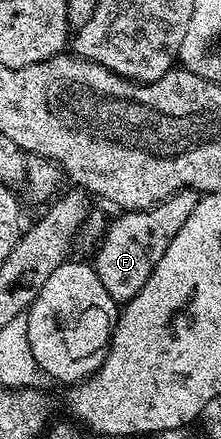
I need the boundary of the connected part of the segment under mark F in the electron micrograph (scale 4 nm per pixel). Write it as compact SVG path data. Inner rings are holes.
M183 189L148 209L120 212L119 218L108 224L105 236L98 242L99 254L93 260L93 268L97 279L101 279L105 291L109 291L116 303L131 301L139 294L141 287L145 287L157 263L161 263L161 255L165 255L169 243L173 243L173 235L177 235L185 219L193 215L193 207L197 207L199 198L200 194L194 189Z

